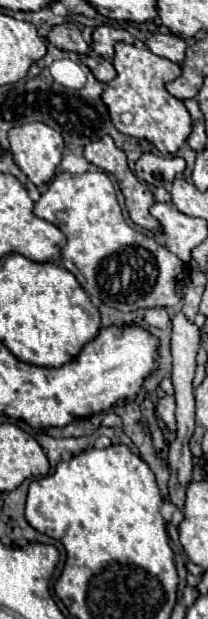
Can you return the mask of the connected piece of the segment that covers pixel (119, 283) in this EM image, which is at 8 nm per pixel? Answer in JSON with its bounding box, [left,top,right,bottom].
[34,171,186,311]

